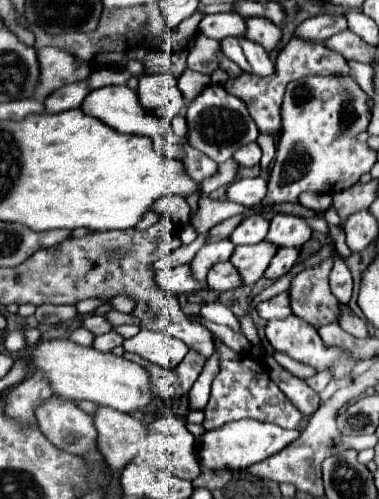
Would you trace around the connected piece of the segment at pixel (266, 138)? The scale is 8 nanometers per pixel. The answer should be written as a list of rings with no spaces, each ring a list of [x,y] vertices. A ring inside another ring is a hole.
[[[260,133],[260,137],[258,137],[256,141],[258,141],[260,149],[262,149],[260,167],[262,170],[266,171],[272,162],[274,151],[276,151],[276,147],[274,147],[274,139],[272,139],[272,135],[268,135],[268,133]]]

